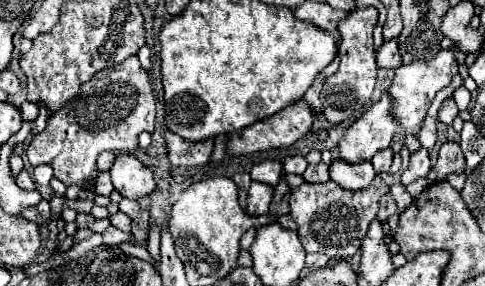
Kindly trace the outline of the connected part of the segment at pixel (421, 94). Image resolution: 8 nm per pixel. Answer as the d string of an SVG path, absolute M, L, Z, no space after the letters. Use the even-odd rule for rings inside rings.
M453 47L451 49L441 49L439 55L435 55L433 59L401 65L401 67L395 69L395 79L393 79L393 85L389 87L389 93L391 93L393 103L395 103L393 113L399 117L403 127L417 129L421 125L435 93L451 83L453 75L457 75L457 69L459 69L459 63L457 63Z

